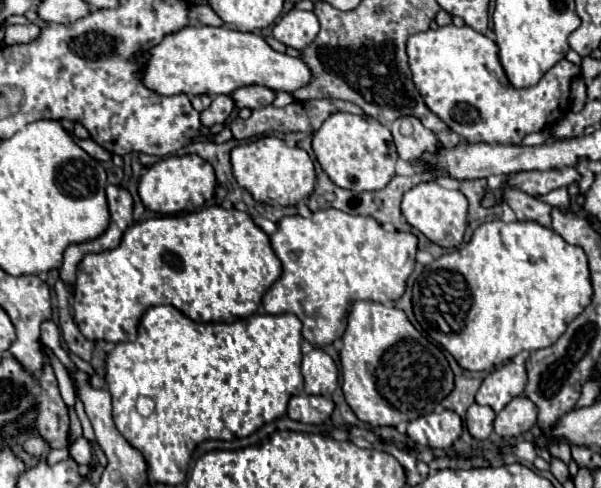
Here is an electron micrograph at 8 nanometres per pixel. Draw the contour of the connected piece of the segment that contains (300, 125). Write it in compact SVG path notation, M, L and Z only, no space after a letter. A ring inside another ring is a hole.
M320 99L320 101L294 101L286 107L274 107L274 105L268 105L264 109L254 109L252 115L248 119L232 119L230 121L230 129L232 129L232 135L234 139L250 139L250 137L258 137L258 135L268 135L272 131L278 131L278 133L290 133L290 131L308 131L308 133L314 133L320 129L320 125L332 115L332 113L338 113L338 111L346 111L346 113L354 113L354 115L364 115L364 111L354 105L354 103L348 103L348 101L338 101L338 99Z

